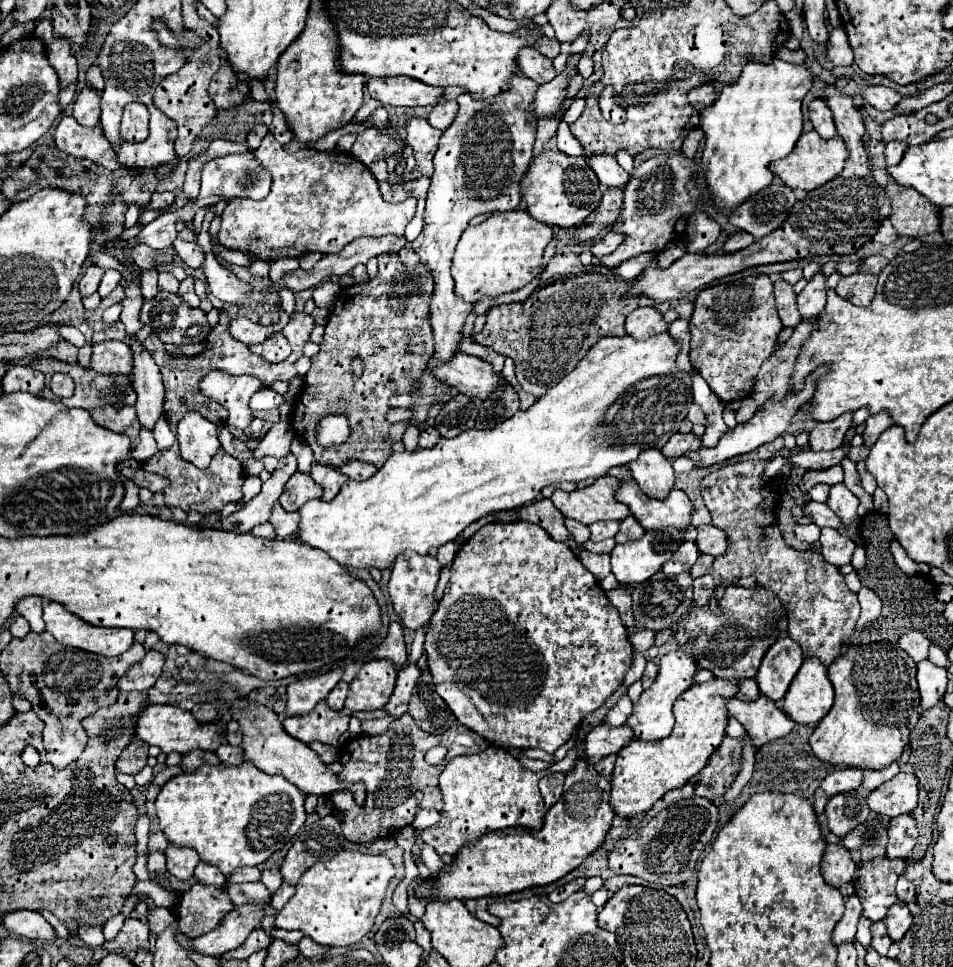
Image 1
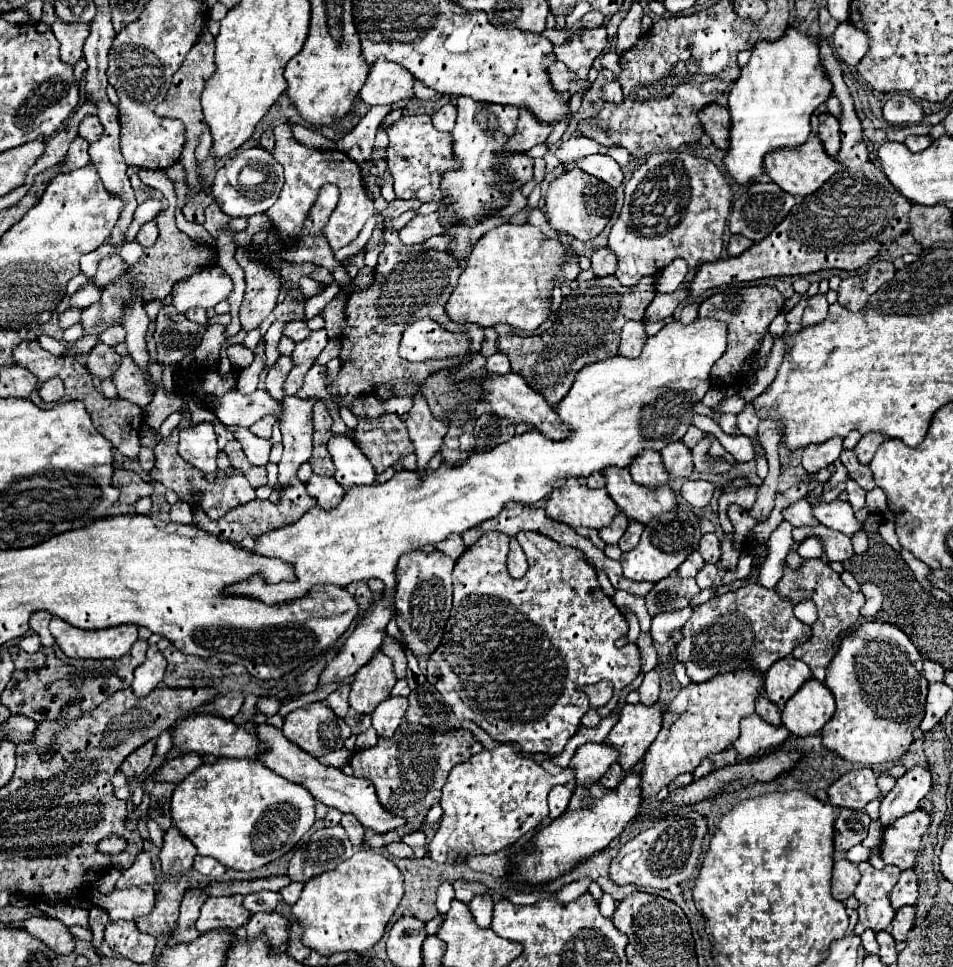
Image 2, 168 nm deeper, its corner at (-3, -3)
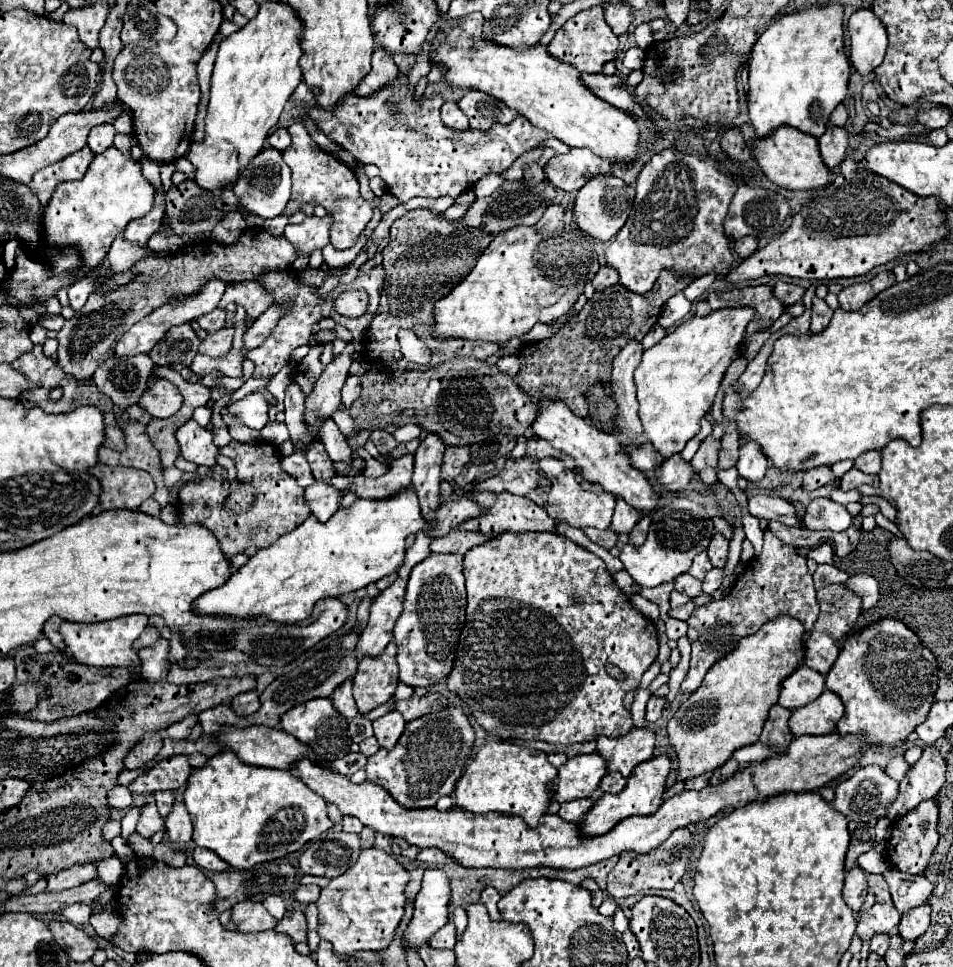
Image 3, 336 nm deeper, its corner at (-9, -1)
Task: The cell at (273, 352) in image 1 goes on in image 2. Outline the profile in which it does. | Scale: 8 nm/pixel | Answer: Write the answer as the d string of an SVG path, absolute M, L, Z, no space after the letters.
M281 355L279 361L269 369L267 373L267 379L265 379L265 389L267 393L275 399L275 401L283 401L285 399L285 391L283 391L283 383L285 383L285 377L291 369L291 357L287 355Z

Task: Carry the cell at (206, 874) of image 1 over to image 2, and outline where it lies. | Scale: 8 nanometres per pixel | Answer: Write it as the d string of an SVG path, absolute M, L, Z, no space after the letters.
M197 855L195 861L193 861L193 869L197 869L199 873L207 875L207 877L221 877L225 873L225 867L213 859L213 857L203 857L203 855Z

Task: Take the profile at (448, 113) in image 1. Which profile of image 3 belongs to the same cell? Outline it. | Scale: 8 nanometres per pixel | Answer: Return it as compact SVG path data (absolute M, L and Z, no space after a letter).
M443 103L443 107L441 107L441 119L451 129L457 129L457 131L469 129L467 115L463 115L463 111L457 107L457 103Z

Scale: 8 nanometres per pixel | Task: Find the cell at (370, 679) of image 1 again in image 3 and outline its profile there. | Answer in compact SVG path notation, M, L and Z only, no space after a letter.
M389 643L379 657L363 657L359 661L359 669L353 679L353 697L357 701L359 713L365 715L393 697L399 681L395 653L395 643Z

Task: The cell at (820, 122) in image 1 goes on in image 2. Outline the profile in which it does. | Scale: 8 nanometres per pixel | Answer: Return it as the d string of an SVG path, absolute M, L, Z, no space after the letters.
M825 113L825 115L819 115L819 129L817 129L817 137L821 139L823 143L823 149L829 157L835 157L839 153L839 121Z

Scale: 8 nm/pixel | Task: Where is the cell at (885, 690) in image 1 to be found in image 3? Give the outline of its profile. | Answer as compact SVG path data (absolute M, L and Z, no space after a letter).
M881 619L849 635L835 665L825 675L825 687L837 693L845 705L845 715L837 721L837 733L861 735L875 747L899 747L927 719L931 701L935 701L937 673L933 653L897 619Z

